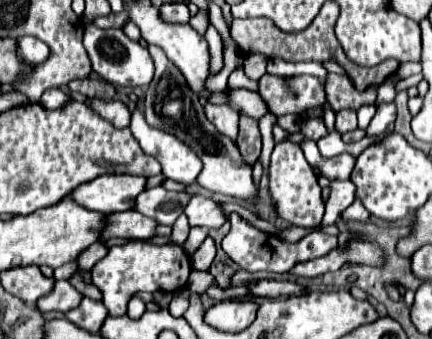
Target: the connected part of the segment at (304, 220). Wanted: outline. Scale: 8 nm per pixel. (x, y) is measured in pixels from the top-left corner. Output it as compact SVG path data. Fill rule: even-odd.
M276 144L270 160L270 194L276 202L278 214L286 222L304 228L314 228L322 222L324 216L322 188L314 178L312 166L306 162L298 144Z

